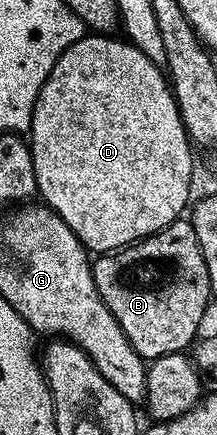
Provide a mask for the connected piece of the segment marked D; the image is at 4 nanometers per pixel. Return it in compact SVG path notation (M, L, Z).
M87 34L60 54L56 66L52 66L52 74L40 90L28 129L28 143L34 159L36 182L38 183L37 195L46 199L43 201L69 226L79 242L94 254L109 254L119 251L148 236L153 236L156 232L161 232L171 222L179 219L191 203L188 186L192 164L196 159L195 153L190 153L192 141L186 135L186 128L182 124L178 107L174 101L174 93L163 69L157 68L137 49L136 45L122 38L113 40L114 38L110 34Z

